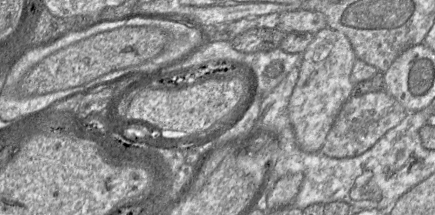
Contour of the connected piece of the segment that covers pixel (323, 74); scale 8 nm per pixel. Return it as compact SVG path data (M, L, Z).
M329 27L317 32L303 52L299 77L288 104L296 141L303 151L320 152L342 106L352 96L351 73L356 59L349 39Z

